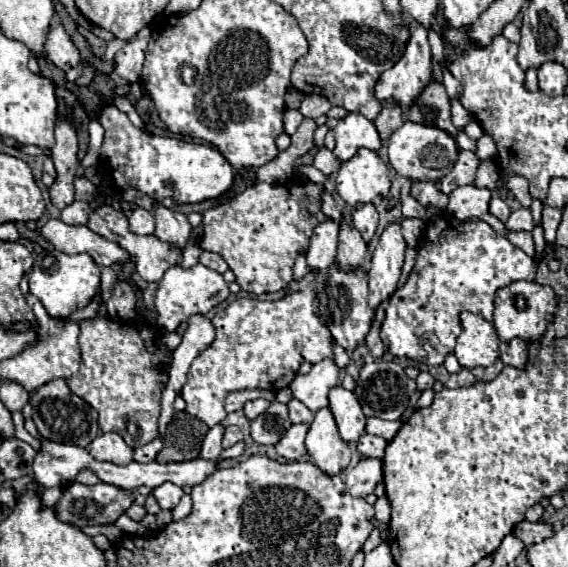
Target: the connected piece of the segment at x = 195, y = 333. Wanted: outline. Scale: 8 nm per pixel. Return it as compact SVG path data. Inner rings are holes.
M194 314L194 318L188 318L188 328L182 336L182 344L174 350L174 362L170 368L170 380L162 394L162 414L158 420L158 434L164 438L166 426L170 424L170 418L174 414L174 400L180 394L180 388L186 384L186 374L192 364L192 360L206 350L214 340L214 326L204 314Z

